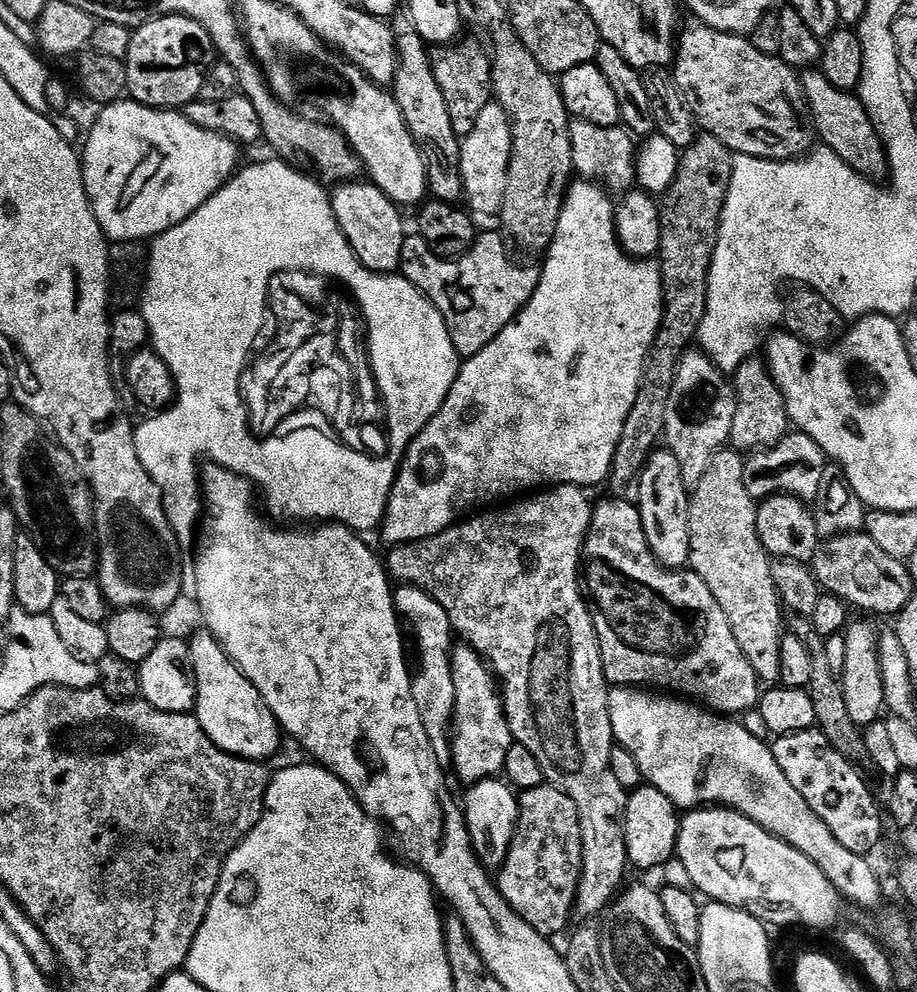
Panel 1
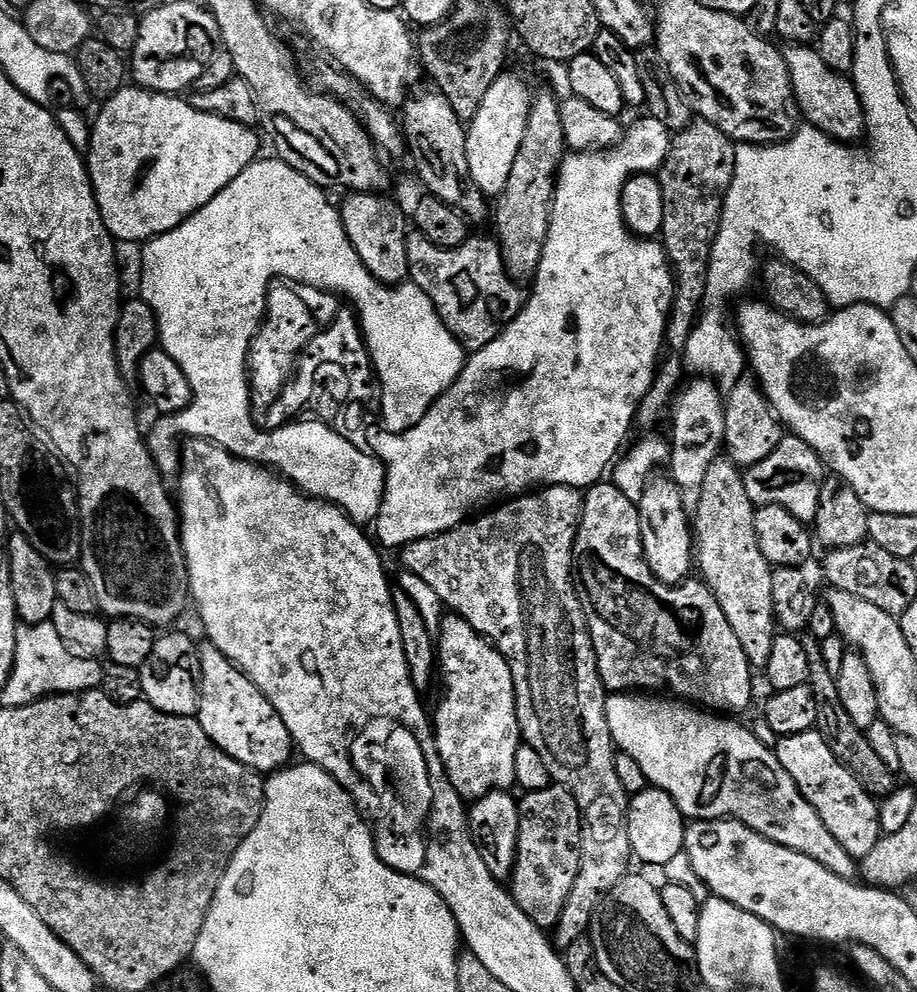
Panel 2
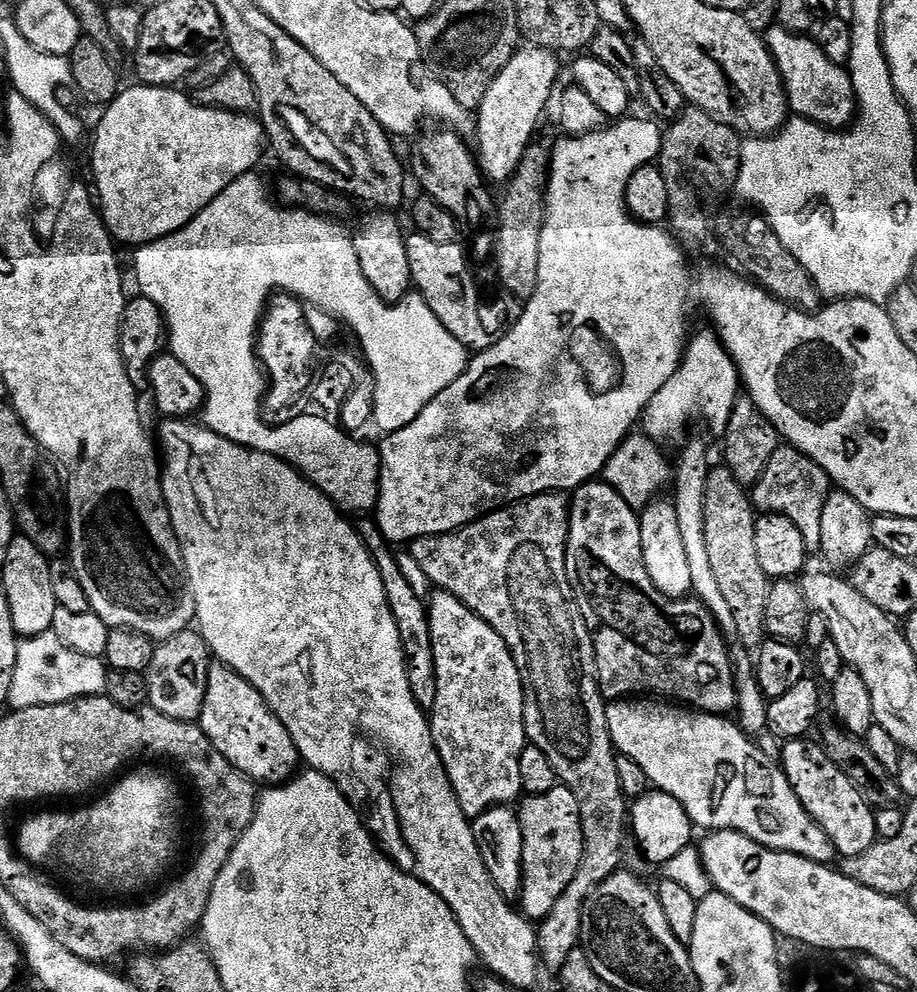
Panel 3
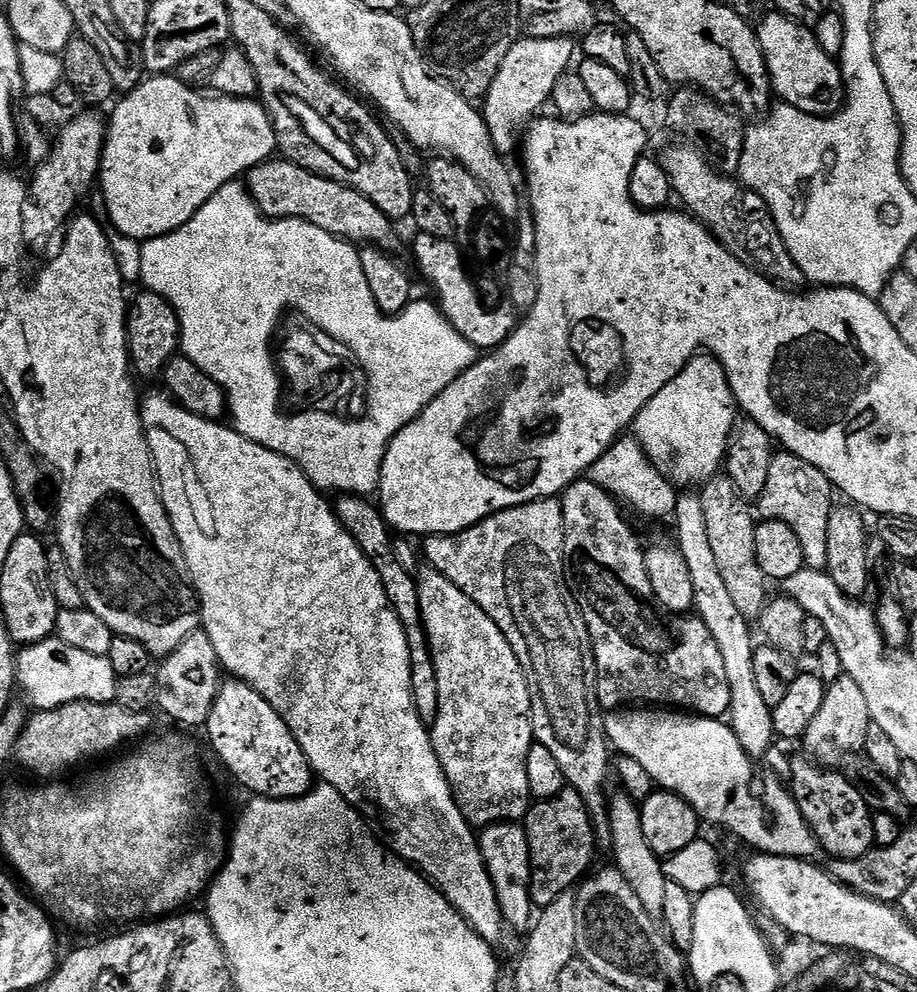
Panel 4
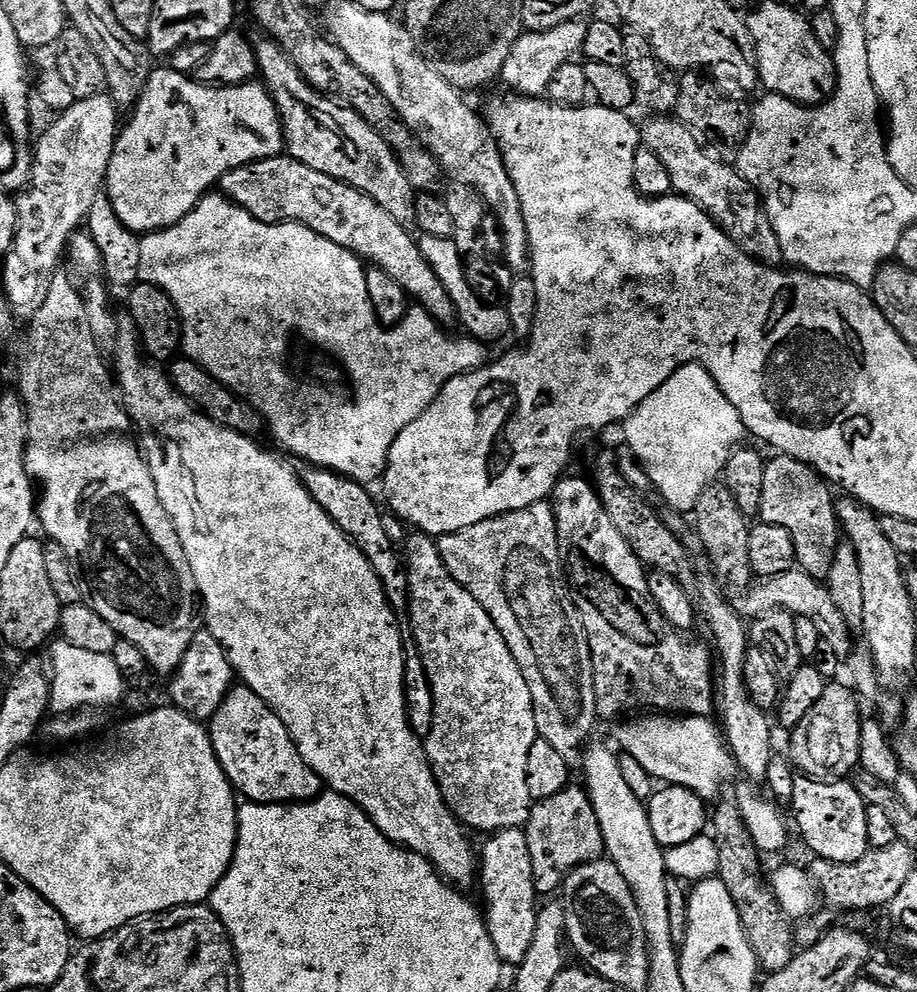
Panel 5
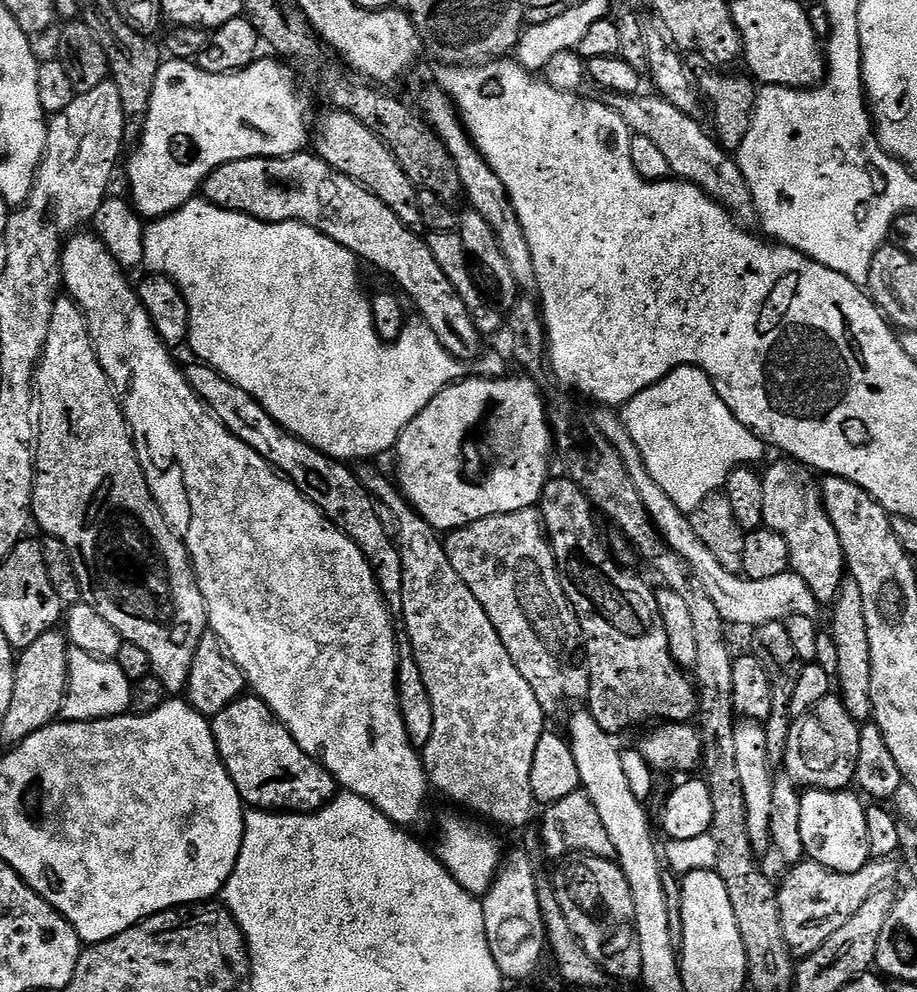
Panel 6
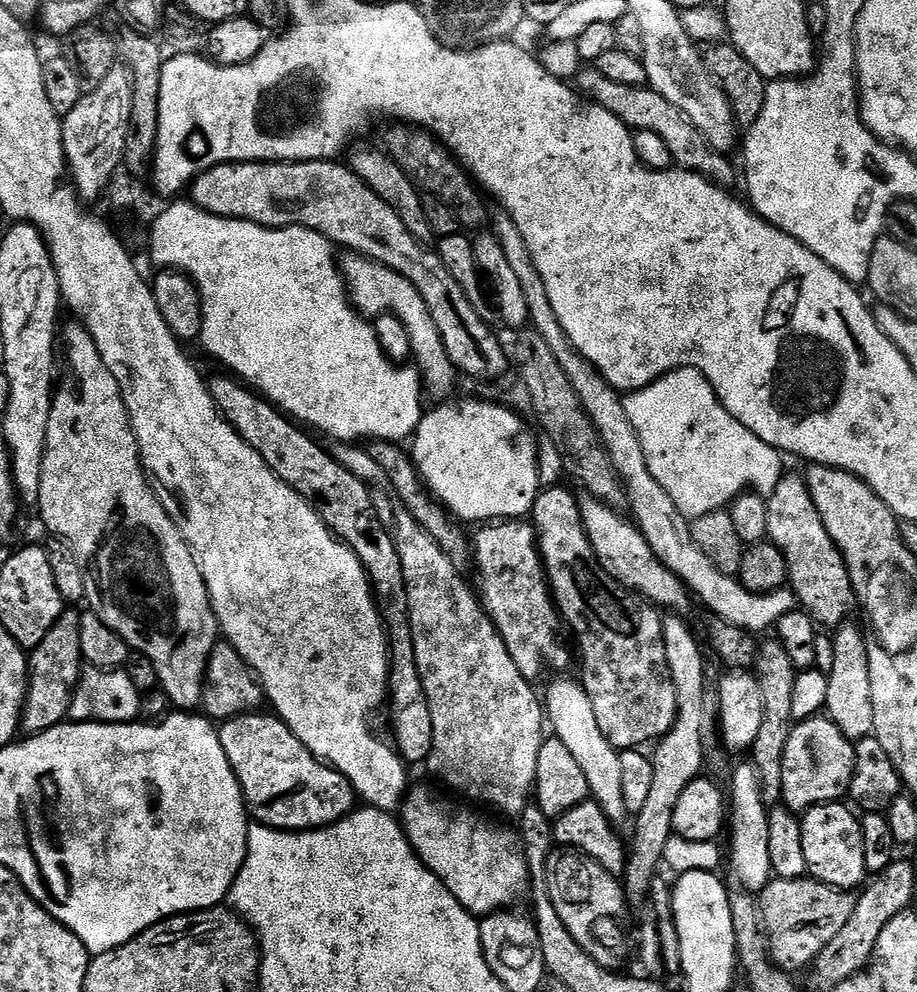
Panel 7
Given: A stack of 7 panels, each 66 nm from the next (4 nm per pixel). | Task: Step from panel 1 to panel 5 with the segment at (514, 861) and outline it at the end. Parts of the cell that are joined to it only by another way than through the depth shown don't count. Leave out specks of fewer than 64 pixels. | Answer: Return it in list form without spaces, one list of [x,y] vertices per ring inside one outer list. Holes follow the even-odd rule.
[[[569,786],[558,794],[554,794],[554,798],[535,801],[530,818],[522,830],[526,834],[526,842],[530,850],[530,866],[534,870],[534,886],[537,897],[548,898],[544,896],[550,895],[555,888],[557,891],[558,876],[556,880],[556,872],[567,874],[578,865],[589,864],[591,860],[597,859],[598,838],[602,834],[602,826],[598,826],[598,814],[594,814],[594,806],[583,787]]]

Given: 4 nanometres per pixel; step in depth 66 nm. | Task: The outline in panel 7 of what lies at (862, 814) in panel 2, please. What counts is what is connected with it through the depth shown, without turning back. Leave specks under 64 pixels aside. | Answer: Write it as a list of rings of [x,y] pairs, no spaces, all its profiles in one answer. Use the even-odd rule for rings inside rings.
[[[844,802],[819,804],[803,813],[800,820],[802,847],[807,871],[817,880],[826,880],[837,888],[863,885],[866,880],[866,854],[862,850],[861,817],[855,816]]]

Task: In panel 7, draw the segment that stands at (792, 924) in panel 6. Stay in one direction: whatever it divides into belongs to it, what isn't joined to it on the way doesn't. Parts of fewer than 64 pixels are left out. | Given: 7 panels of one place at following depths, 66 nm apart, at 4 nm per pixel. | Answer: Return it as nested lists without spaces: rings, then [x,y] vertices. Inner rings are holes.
[[[804,876],[769,880],[758,899],[764,914],[764,930],[768,933],[772,959],[793,969],[815,965],[818,954],[830,946],[838,930],[842,930],[842,926],[850,922],[850,914],[854,914],[856,896],[850,893],[826,880]]]

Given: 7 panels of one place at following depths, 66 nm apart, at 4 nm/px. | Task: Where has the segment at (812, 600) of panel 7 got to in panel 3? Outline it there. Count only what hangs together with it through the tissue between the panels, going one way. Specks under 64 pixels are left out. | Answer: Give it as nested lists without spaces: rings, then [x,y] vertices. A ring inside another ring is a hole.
[[[782,446],[778,450],[774,450],[774,454],[770,454],[770,462],[766,462],[766,470],[759,482],[751,485],[750,499],[752,507],[757,513],[773,512],[790,518],[790,522],[794,522],[794,526],[798,526],[798,530],[802,534],[802,542],[806,542],[806,546],[810,550],[816,550],[819,549],[822,542],[822,506],[826,506],[829,491],[830,481],[828,475],[822,470],[822,466],[818,466],[797,448]]]

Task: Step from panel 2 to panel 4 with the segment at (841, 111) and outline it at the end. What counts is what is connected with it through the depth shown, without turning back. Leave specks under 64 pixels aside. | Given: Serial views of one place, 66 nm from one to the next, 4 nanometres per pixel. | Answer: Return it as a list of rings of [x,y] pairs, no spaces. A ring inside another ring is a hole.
[[[773,10],[755,25],[754,31],[772,80],[772,91],[783,103],[815,116],[833,116],[844,107],[846,89],[839,63],[818,46],[818,38],[809,25],[807,28],[799,19]]]

